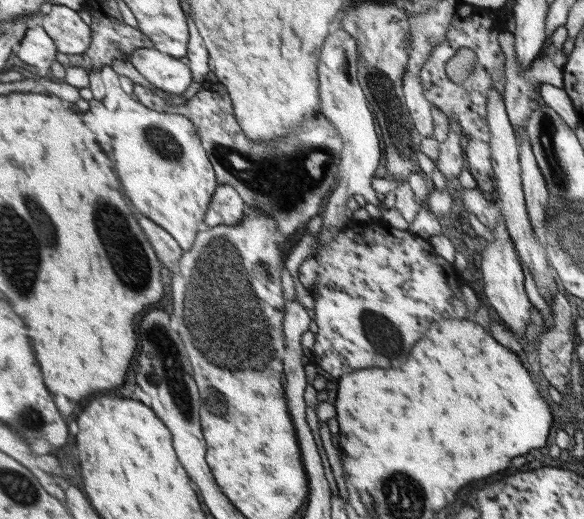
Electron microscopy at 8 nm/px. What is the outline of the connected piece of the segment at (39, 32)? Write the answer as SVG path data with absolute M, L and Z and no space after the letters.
M37 26L28 31L27 38L18 47L18 56L21 60L41 71L49 71L57 63L59 47L55 39L45 29L45 26Z

